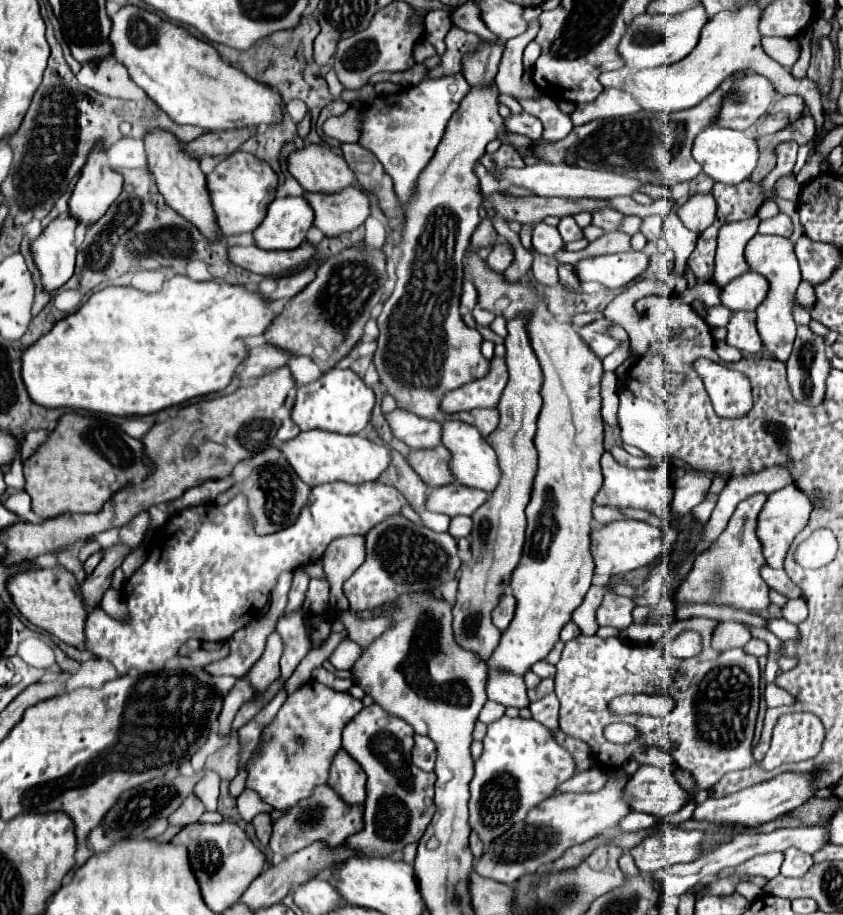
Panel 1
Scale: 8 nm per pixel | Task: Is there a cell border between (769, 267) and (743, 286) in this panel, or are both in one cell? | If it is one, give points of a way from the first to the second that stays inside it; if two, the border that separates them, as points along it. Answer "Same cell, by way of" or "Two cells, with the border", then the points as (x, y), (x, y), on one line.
Two cells, with the border (751, 270), (763, 275), (770, 282), (768, 297), (756, 309), (756, 312)

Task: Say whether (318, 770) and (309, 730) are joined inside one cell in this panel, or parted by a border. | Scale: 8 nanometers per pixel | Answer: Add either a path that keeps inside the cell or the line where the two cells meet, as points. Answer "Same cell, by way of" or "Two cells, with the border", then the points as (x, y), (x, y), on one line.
Same cell, by way of (318, 750)

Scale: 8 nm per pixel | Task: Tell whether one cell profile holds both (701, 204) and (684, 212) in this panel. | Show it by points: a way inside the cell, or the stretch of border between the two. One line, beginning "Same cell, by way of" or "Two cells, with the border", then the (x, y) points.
Same cell, by way of (692, 207)

